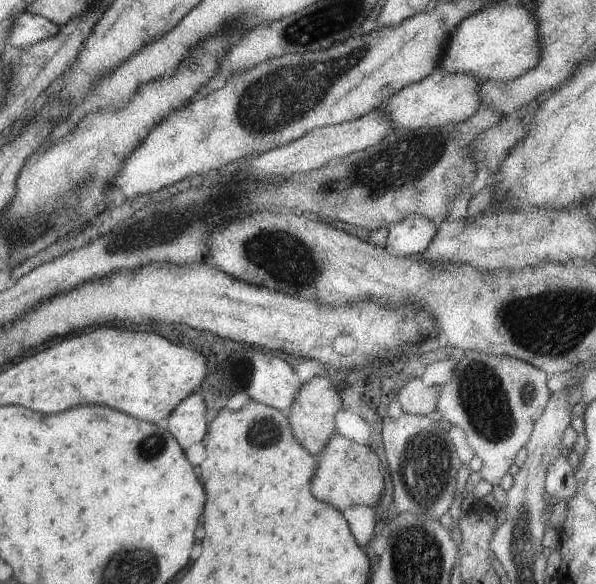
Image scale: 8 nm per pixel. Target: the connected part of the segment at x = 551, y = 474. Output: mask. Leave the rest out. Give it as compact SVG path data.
M559 455L547 469L545 479L546 491L557 500L565 498L567 504L576 491L574 467L569 459Z

